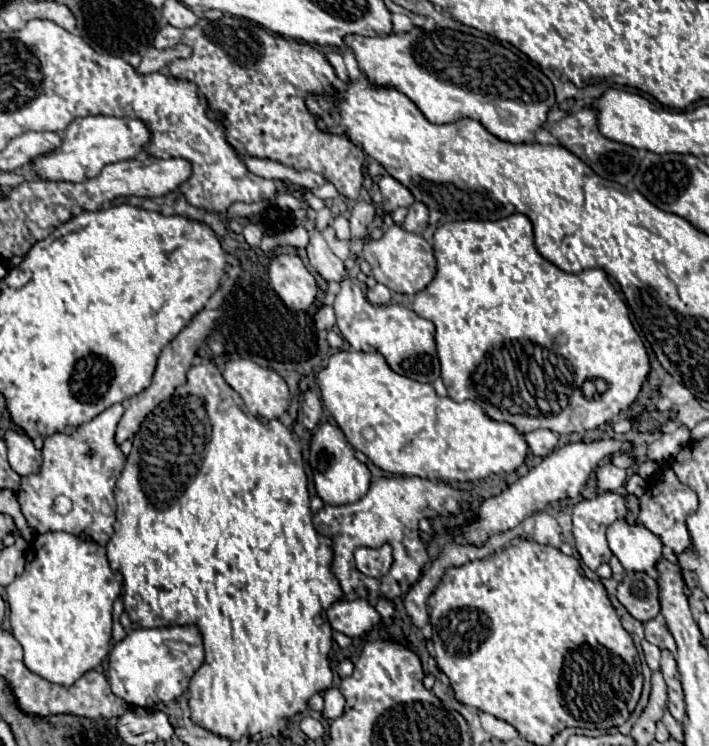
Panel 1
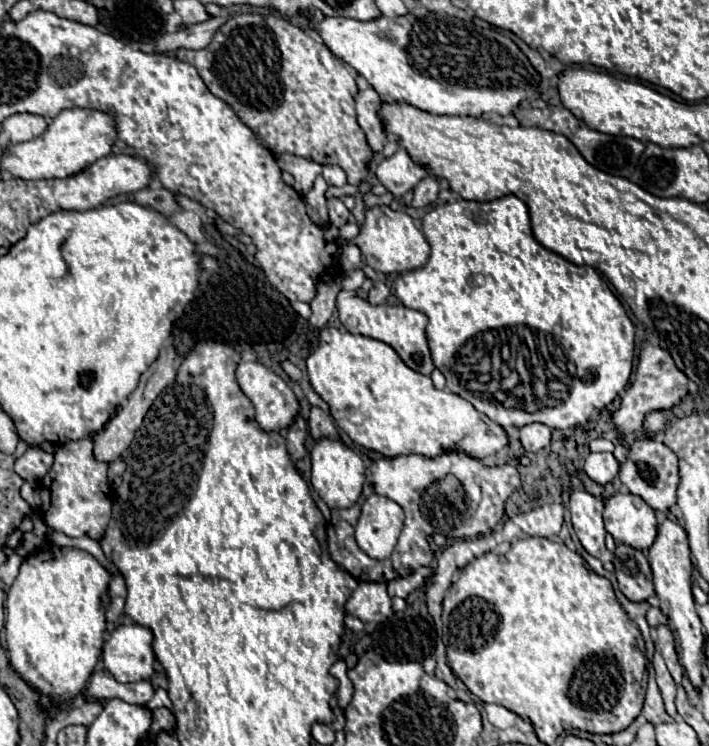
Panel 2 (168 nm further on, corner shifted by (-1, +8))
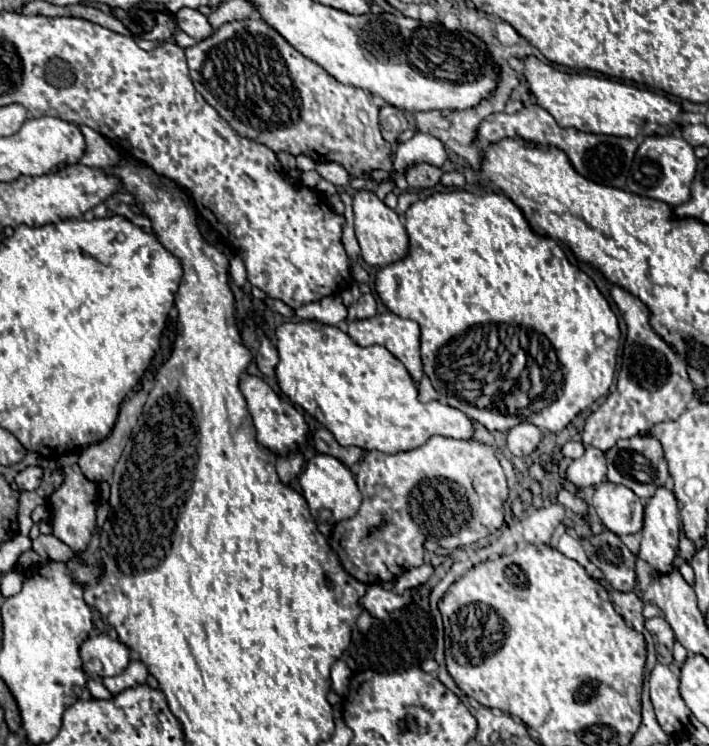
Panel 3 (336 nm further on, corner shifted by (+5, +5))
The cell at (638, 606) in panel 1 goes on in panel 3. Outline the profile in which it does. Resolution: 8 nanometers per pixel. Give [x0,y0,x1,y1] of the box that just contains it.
[583,531,637,591]

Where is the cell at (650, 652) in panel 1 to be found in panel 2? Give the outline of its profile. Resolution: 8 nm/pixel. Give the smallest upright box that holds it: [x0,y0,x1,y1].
[653,650,677,718]

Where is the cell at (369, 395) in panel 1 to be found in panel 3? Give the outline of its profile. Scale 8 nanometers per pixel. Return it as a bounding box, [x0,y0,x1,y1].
[277,321,475,455]

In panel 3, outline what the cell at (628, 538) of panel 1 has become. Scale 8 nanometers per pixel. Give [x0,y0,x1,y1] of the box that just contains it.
[591,483,643,535]

